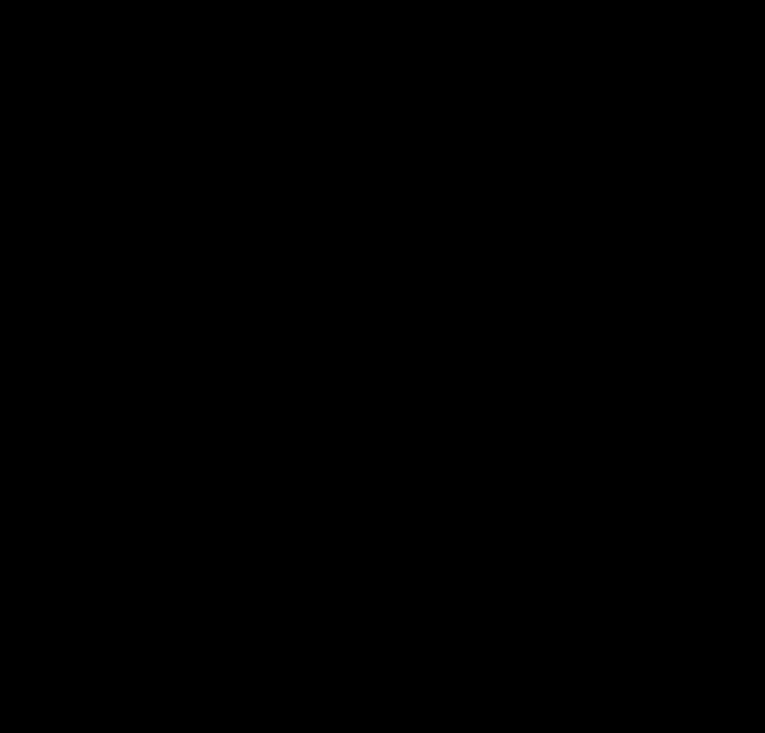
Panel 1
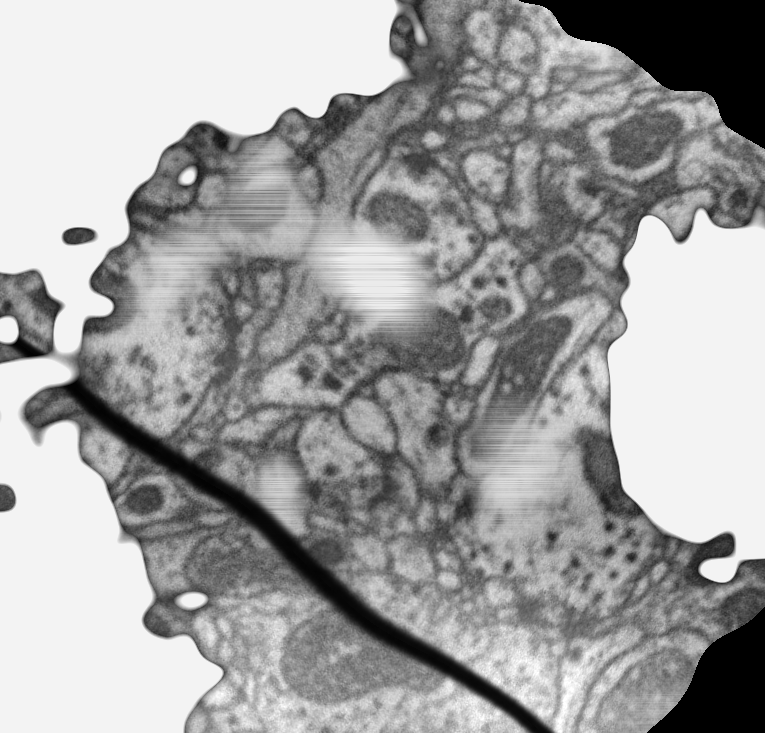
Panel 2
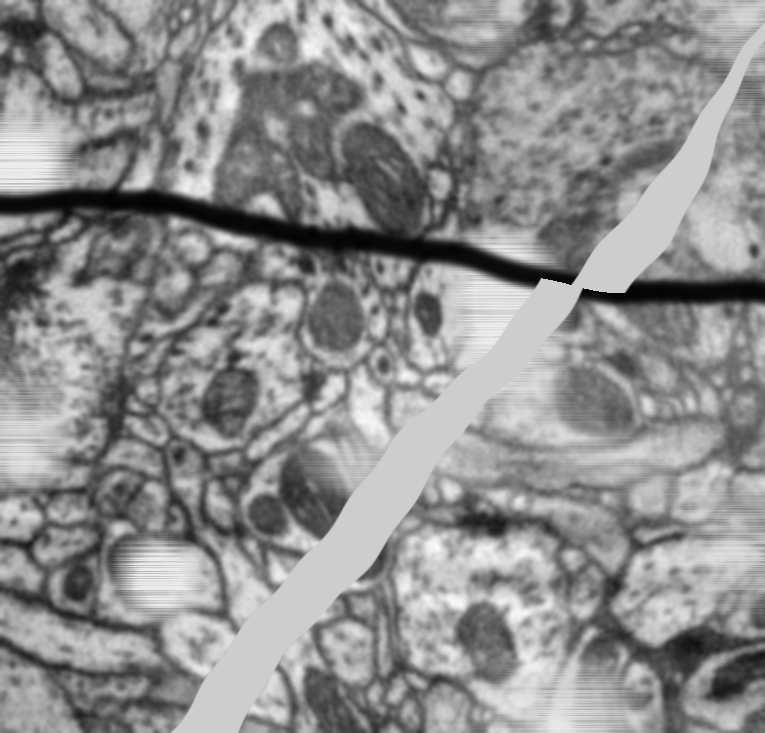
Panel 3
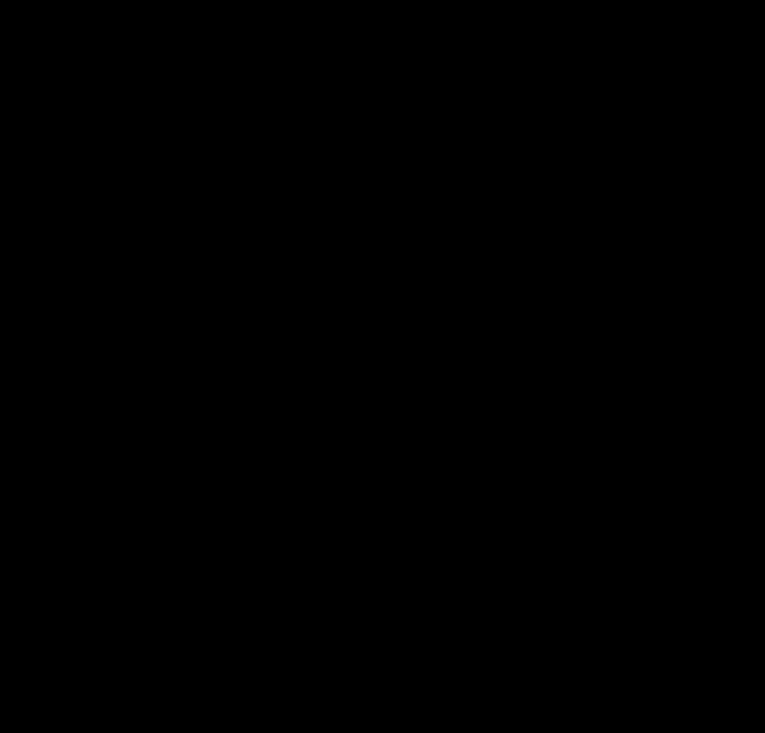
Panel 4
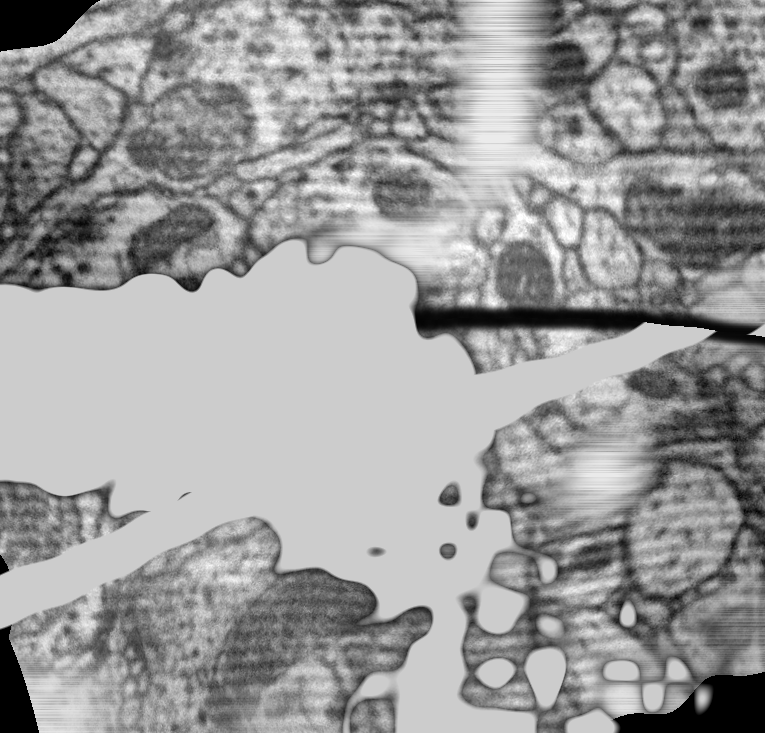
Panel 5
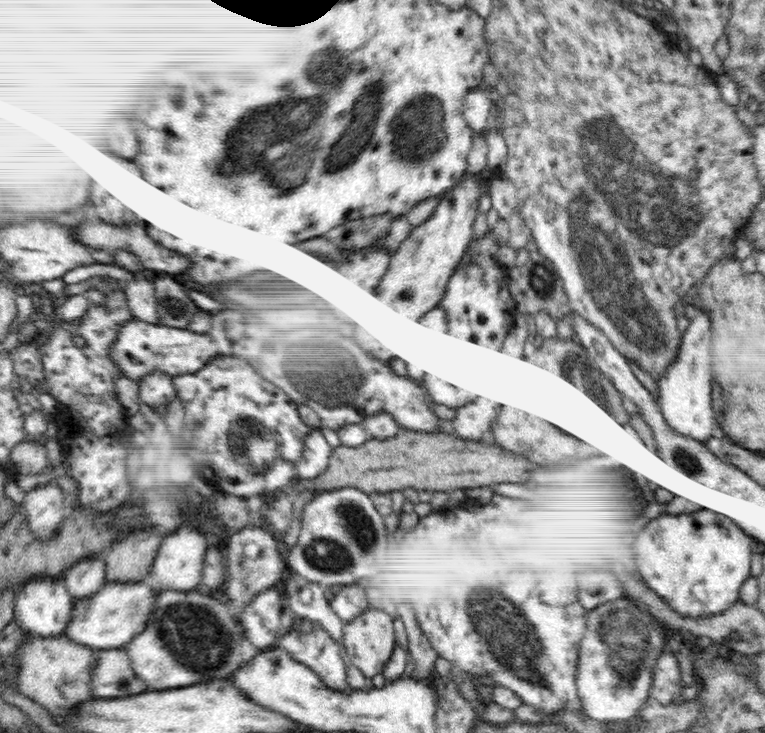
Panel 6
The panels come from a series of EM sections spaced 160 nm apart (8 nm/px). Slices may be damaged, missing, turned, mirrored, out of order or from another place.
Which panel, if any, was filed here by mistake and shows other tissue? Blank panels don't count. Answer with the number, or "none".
none

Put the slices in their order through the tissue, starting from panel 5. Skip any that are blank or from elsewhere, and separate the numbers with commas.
5, 3, 6, 2

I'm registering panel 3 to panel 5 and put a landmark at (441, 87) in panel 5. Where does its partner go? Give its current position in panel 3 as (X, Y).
(124, 468)

